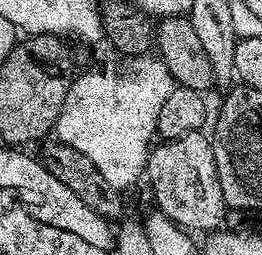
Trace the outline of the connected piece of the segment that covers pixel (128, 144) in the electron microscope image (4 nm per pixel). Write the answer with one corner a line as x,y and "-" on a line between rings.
140,56
133,62
136,63
121,74
96,70
81,78
80,75
73,77
54,131
59,141
74,148
74,152
82,152
102,172
104,179
121,192
145,177
148,151
157,137
158,112
174,85
166,64
159,57

